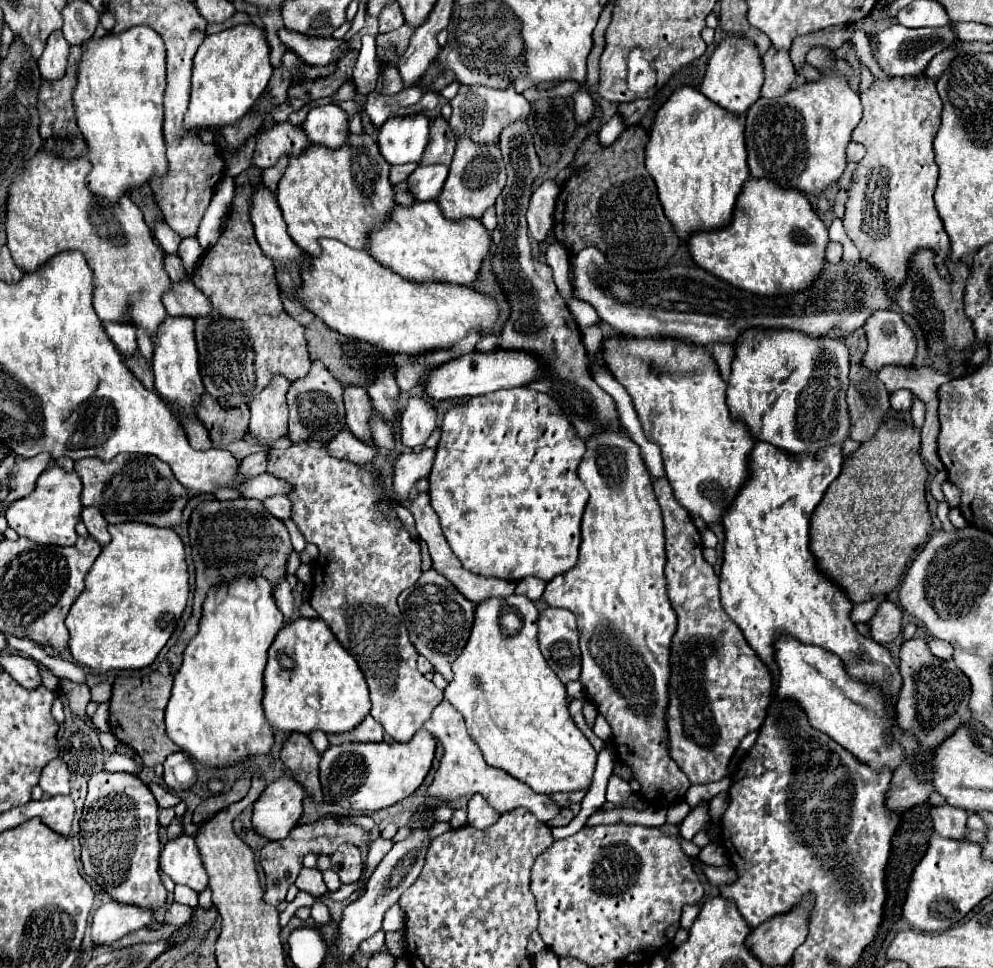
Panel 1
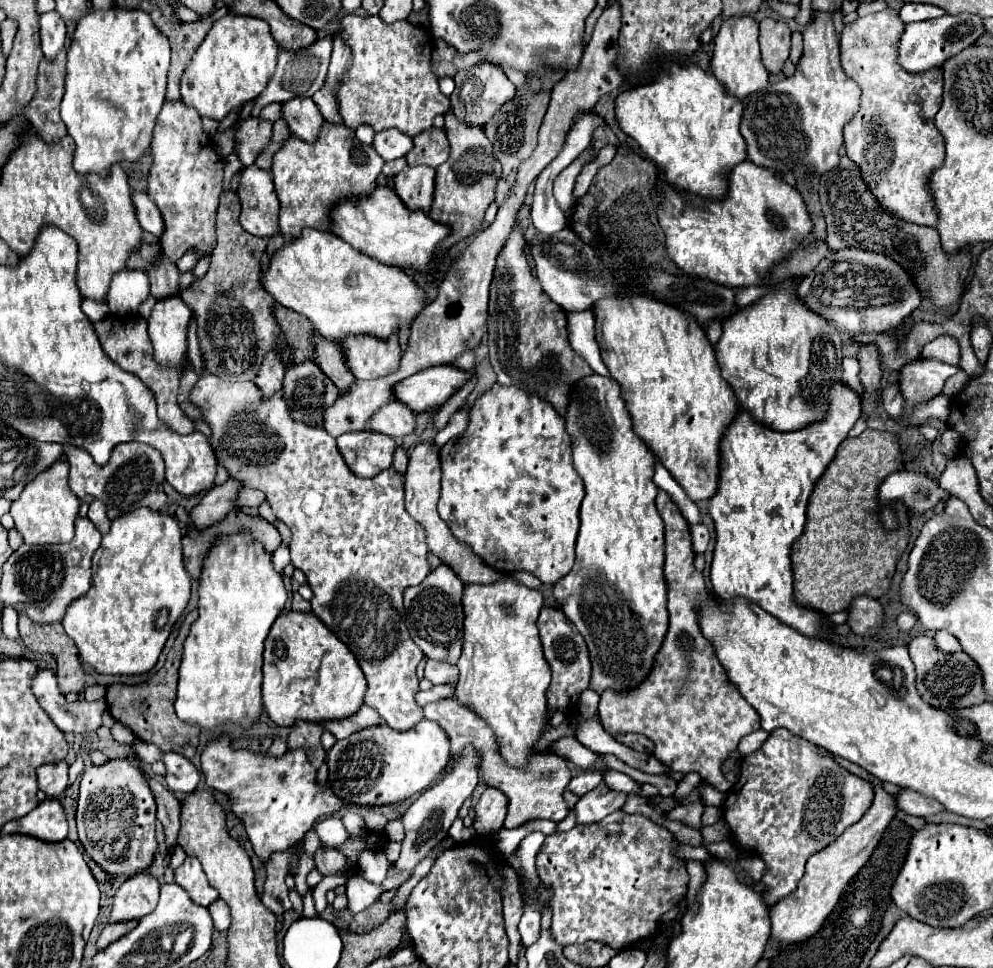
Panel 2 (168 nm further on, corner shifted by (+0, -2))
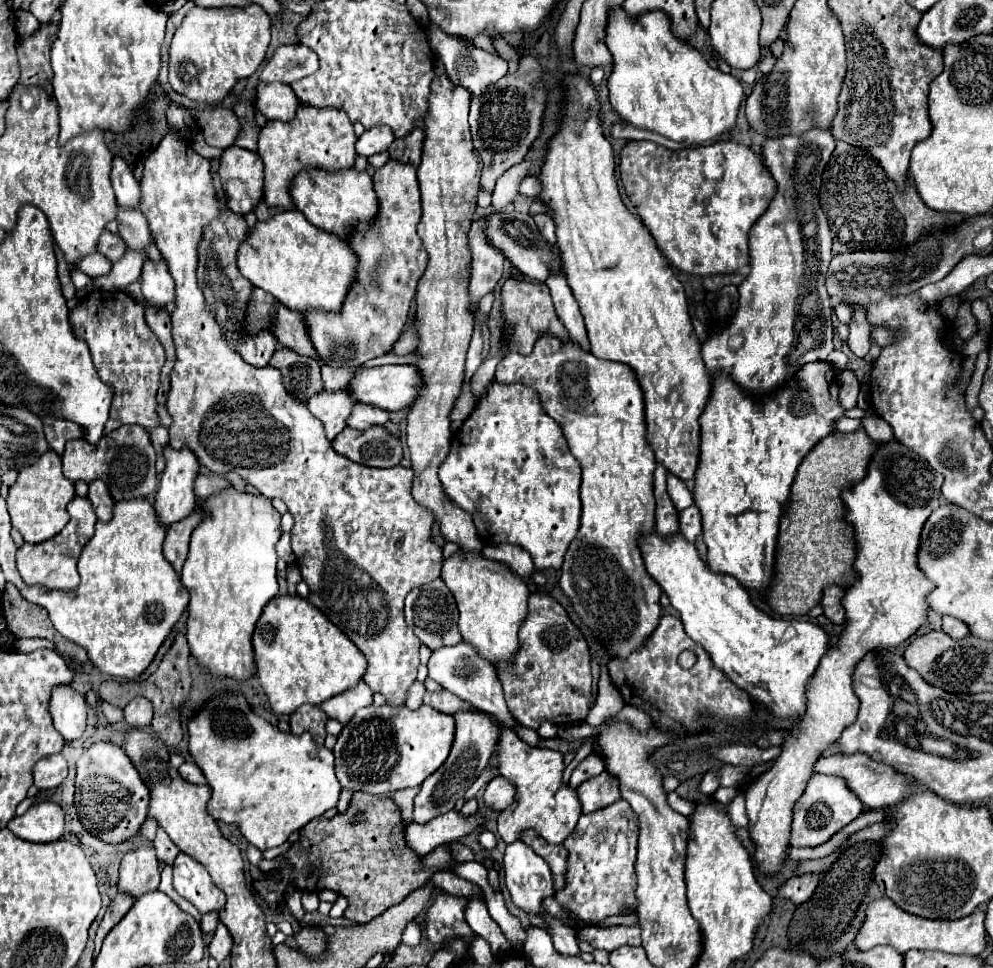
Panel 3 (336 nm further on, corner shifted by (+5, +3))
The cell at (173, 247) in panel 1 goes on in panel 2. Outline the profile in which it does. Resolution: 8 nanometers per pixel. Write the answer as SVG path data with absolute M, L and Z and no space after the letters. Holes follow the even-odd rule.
M132 191L132 199L134 199L136 215L138 215L138 221L140 221L142 229L152 233L152 235L156 235L156 237L162 237L162 233L164 233L164 219L162 219L160 209L150 201L150 197L146 193Z

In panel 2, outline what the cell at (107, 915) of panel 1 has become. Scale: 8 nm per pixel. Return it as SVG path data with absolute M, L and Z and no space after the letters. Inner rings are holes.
M150 873L130 877L130 881L124 881L114 895L108 923L142 919L144 915L154 911L158 903L158 893L160 893L160 885Z

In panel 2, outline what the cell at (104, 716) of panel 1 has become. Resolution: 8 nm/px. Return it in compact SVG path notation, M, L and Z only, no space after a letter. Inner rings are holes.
M40 667L32 677L32 693L36 695L42 709L50 715L54 725L64 733L95 732L102 725L102 711L106 711L104 701L88 703L84 699L78 699L74 703L68 703L64 695L58 691L56 675L48 667Z

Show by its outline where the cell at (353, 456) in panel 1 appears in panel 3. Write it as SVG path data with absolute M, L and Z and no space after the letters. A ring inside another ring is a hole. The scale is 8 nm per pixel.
M383 426L371 430L345 428L333 440L333 448L345 458L373 468L393 468L403 458L401 440Z

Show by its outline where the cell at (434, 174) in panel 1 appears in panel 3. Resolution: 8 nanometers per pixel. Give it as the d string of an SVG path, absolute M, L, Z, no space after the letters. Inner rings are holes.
M389 160L385 166L375 170L373 186L379 210L371 222L357 224L347 238L347 244L355 252L359 264L343 306L339 312L307 310L303 314L309 340L319 354L321 364L331 368L353 368L371 358L383 356L391 352L407 324L411 300L417 294L417 282L429 260L417 234L421 196L415 172L415 166L397 160Z

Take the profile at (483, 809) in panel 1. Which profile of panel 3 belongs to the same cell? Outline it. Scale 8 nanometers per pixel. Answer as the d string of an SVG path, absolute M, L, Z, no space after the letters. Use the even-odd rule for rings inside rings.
M497 776L493 778L487 788L485 788L485 794L483 794L483 800L487 806L491 806L493 810L501 812L505 810L507 806L511 806L513 798L515 798L515 788L513 788L513 782L509 782L507 778L503 776Z

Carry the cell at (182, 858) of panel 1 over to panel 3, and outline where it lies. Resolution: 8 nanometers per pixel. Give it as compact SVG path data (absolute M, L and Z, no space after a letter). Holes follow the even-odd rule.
M183 852L173 864L173 888L201 914L219 910L225 904L225 894L213 884L205 866Z

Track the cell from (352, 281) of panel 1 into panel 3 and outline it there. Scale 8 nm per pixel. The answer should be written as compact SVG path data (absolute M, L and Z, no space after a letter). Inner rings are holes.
M285 210L267 220L257 220L237 252L239 272L253 286L263 288L283 306L297 312L337 312L349 282L353 282L351 278L355 278L355 266L357 256L349 250L349 244L337 234L307 222L299 210Z

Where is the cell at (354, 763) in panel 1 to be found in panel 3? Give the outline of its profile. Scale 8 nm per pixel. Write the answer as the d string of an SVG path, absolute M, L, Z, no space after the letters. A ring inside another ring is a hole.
M423 704L419 710L405 706L365 706L341 730L335 752L335 774L343 788L383 796L395 790L421 786L449 756L455 720Z

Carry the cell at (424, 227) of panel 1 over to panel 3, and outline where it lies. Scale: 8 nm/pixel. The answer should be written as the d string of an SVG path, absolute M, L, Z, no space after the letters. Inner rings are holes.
M355 168L339 170L339 172L325 172L325 170L301 170L289 184L289 194L293 206L297 206L303 216L321 230L333 232L339 238L347 240L351 226L355 222L365 222L375 218L377 214L377 196L373 190L371 176L367 172L357 172Z

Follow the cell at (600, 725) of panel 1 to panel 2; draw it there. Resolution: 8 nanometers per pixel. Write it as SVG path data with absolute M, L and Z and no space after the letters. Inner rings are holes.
M658 491L656 507L666 523L666 563L664 563L664 575L668 583L668 611L670 611L670 627L664 637L664 643L656 655L656 663L648 675L648 681L638 687L638 691L630 691L630 695L614 695L614 691L604 691L600 695L598 713L604 725L604 731L612 737L626 735L626 733L640 733L648 737L654 743L654 757L660 759L666 767L678 773L698 773L702 781L712 785L718 791L728 791L732 783L722 773L722 763L728 759L728 755L736 749L738 741L760 729L760 719L754 707L746 703L746 699L740 695L738 687L728 683L726 671L722 663L716 659L714 645L708 643L708 639L702 635L700 629L700 607L704 603L714 603L714 595L708 593L702 573L694 569L694 549L692 549L692 537L690 527L686 519L682 517L678 505L672 501L672 497L666 491Z

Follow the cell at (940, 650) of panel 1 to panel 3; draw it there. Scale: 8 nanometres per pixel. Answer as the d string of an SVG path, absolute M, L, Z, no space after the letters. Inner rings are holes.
M943 616L943 632L949 634L951 638L965 638L969 634L969 628L965 622L961 622L959 618L953 616Z

